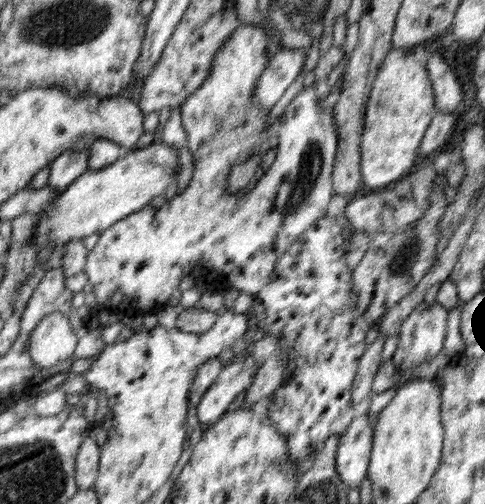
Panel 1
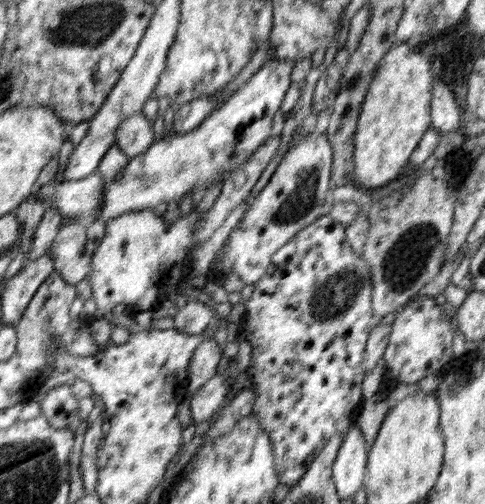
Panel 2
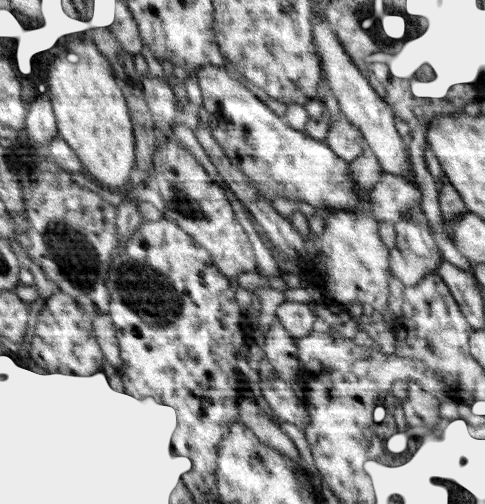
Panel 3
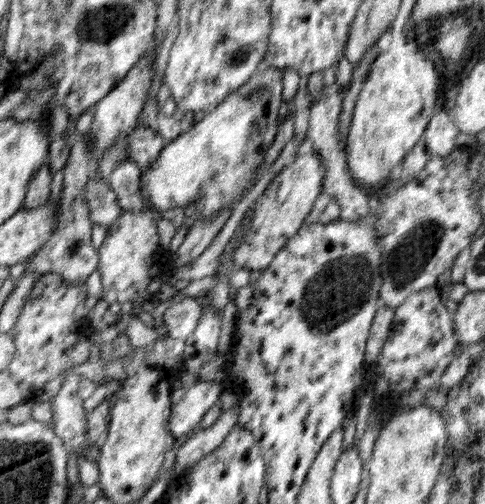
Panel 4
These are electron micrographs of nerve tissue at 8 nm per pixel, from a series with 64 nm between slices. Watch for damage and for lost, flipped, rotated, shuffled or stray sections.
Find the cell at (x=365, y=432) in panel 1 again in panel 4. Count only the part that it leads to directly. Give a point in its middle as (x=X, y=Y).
(x=345, y=480)

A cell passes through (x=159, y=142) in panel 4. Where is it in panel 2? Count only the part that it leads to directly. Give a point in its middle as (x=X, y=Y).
(x=137, y=134)

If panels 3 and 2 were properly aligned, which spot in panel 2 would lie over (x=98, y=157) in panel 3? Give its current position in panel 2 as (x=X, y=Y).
(x=386, y=157)

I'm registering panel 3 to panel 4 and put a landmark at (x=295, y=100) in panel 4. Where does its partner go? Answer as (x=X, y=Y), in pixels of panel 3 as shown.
(x=189, y=100)

